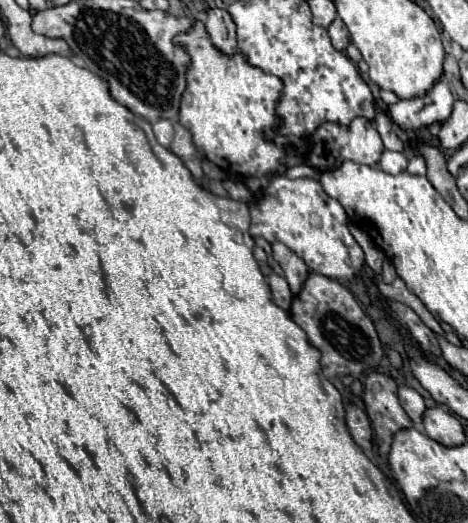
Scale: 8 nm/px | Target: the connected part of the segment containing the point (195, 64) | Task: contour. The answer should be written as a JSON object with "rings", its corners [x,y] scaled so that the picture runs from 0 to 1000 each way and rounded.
{"rings":[[[415,40],[415,48],[402,59],[376,67],[372,78],[406,105],[406,124],[397,136],[397,174],[389,178],[380,220],[385,235],[410,254],[423,293],[470,323],[513,335],[564,338],[573,331],[611,331],[615,319],[603,312],[603,304],[628,296],[628,285],[615,277],[611,258],[594,258],[594,250],[585,250],[585,235],[594,235],[585,205],[603,185],[603,151],[594,151],[590,143],[568,143],[556,128],[534,124],[526,117],[526,105],[517,105],[513,98],[504,98],[500,105],[474,105],[474,98],[466,98],[449,82],[449,67],[432,40]]]}

